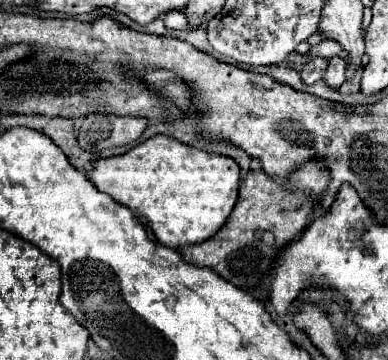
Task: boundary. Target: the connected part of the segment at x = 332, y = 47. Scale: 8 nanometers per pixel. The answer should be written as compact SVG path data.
M322 40L318 45L311 47L306 54L298 54L293 51L287 56L286 61L302 61L306 63L315 57L326 57L327 59L330 59L335 55L343 57L346 56L346 53L341 49L341 46L337 42L333 40Z

